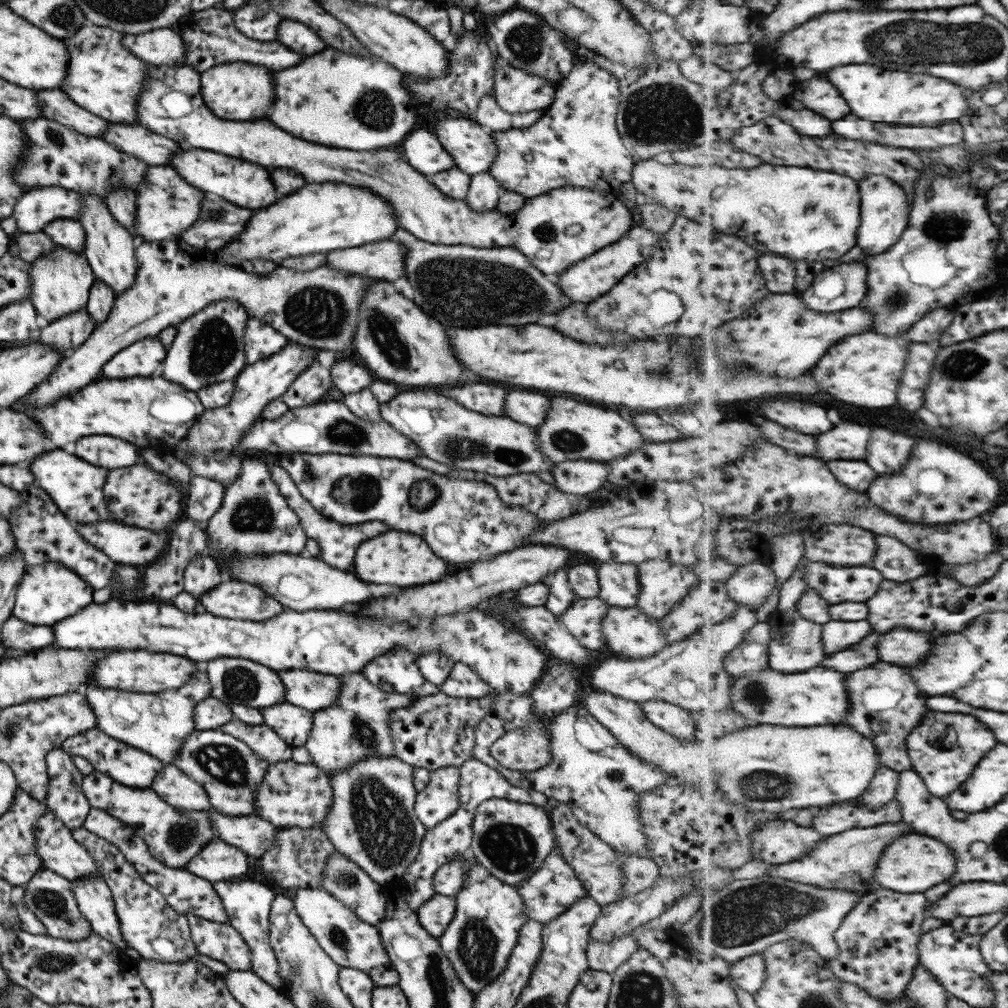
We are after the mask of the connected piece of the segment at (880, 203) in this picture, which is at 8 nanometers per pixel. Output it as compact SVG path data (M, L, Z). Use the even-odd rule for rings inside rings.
M872 174L860 181L862 192L862 227L859 246L866 256L884 255L901 242L911 222L911 204L908 191L888 175Z

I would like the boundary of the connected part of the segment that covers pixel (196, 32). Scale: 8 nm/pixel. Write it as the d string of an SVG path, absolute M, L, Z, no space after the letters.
M216 6L183 16L170 26L172 30L182 35L182 39L186 43L186 64L188 66L201 73L218 64L244 61L256 65L262 64L272 70L284 70L284 68L292 68L294 64L300 64L304 60L302 54L284 48L284 44L280 44L280 42L262 44L262 42L244 38L236 30L232 18L234 16L228 9Z

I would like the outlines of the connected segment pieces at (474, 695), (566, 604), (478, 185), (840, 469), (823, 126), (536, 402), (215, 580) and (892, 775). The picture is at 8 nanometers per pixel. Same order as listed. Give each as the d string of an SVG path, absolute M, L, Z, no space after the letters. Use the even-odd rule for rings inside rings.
M454 663L446 681L440 686L440 693L452 698L477 699L492 692L488 682L484 682L470 666Z
M558 570L554 574L548 574L540 582L548 586L548 600L544 606L557 617L564 614L578 599L568 583L566 570Z
M481 172L471 176L465 201L476 211L490 211L497 208L502 191L502 185L494 179L492 173Z
M832 460L832 472L836 472L836 476L840 476L840 480L844 480L844 484L866 492L870 490L874 480L878 478L878 472L864 460Z
M792 102L786 108L782 106L776 116L782 117L788 124L796 126L802 134L808 134L808 136L828 136L832 132L834 123L812 110L806 110L805 106L792 106ZM794 108L800 108L800 110L794 110Z
M522 390L507 392L508 398L504 398L504 415L531 427L541 426L550 410L550 398Z
M209 554L196 556L194 560L190 560L190 564L184 568L183 575L184 591L192 594L197 600L202 594L223 582L220 568Z
M886 765L880 769L868 792L860 797L860 800L872 810L887 807L892 800L895 800L902 781L902 773L888 768Z

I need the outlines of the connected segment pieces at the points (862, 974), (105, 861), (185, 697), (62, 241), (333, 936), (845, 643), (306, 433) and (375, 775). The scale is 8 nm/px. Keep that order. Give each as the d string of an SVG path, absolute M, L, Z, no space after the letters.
M880 888L862 897L862 901L844 919L836 932L840 942L840 957L830 961L834 972L846 982L862 986L880 1001L902 997L920 964L920 944L924 938L928 898L924 894L901 893Z
M83 826L71 830L76 842L84 845L101 869L102 878L110 887L115 913L120 920L120 931L130 948L137 950L143 959L160 962L194 960L200 956L192 940L189 922L184 915L172 910L166 899L140 876L125 856L106 839L86 830Z
M204 664L199 665L186 685L158 693L127 694L114 688L90 686L84 696L97 718L96 728L119 742L154 756L165 765L172 765L173 760L179 756L182 745L197 730L196 704L211 696L212 683Z
M60 218L48 224L44 232L49 234L57 246L65 247L83 255L86 232L80 221Z
M324 888L298 889L293 903L304 925L338 966L365 972L374 981L375 987L398 985L398 971L384 950L376 926L358 919L354 911Z
M834 620L824 625L824 644L827 654L835 655L844 652L850 646L862 642L872 632L872 624L866 622L840 622Z
M321 401L314 405L288 409L280 418L268 420L261 417L257 419L252 428L248 430L248 434L244 434L242 442L240 442L239 450L260 450L268 454L294 454L296 452L308 454L346 454L352 456L376 456L380 458L394 458L406 461L412 461L416 456L422 455L422 449L402 435L398 430L392 428L388 421L384 421L380 417L380 421L372 423L372 421L364 420L362 417L356 416L342 401Z
M396 757L360 760L352 767L348 771L329 775L334 800L328 814L325 814L322 830L340 855L348 858L348 861L356 862L370 878L388 889L389 883L402 878L408 866L416 860L427 831L415 811L415 767Z

